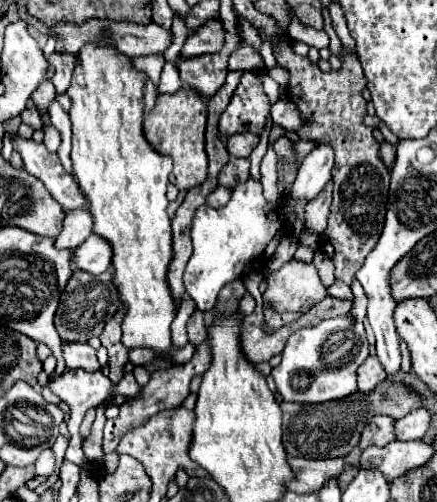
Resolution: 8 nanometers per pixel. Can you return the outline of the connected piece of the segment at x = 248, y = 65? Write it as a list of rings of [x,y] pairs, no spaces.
[[[241,45],[231,57],[229,57],[229,69],[231,71],[259,71],[263,67],[263,57],[257,49],[253,49],[251,45]]]

